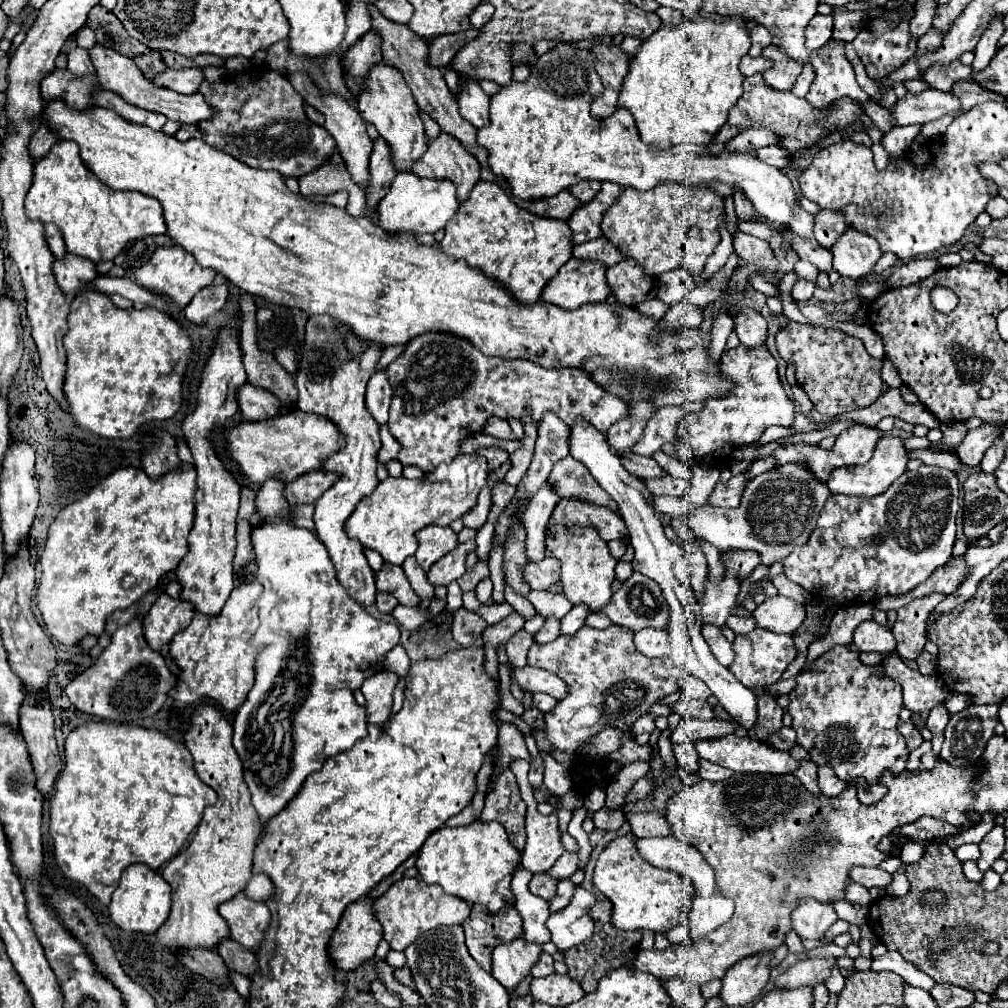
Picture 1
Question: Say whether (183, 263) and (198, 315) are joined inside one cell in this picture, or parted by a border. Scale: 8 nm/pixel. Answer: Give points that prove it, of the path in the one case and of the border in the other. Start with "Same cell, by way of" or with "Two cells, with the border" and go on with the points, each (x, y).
Two cells, with the border (182, 311), (186, 309), (186, 306), (189, 306), (192, 298), (200, 290), (214, 283), (217, 275)

